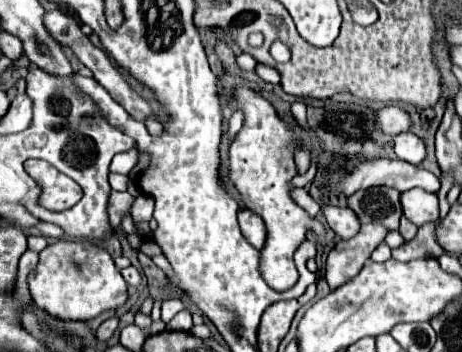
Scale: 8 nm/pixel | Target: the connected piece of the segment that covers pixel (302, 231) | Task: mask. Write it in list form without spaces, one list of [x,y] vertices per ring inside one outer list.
[[[248,85],[234,87],[232,99],[244,113],[244,125],[230,145],[228,179],[240,191],[242,203],[258,213],[266,223],[268,237],[266,245],[262,247],[262,277],[272,289],[284,291],[298,281],[292,255],[306,241],[306,231],[325,234],[326,230],[318,220],[308,217],[308,213],[290,199],[290,179],[296,175],[296,165],[290,151],[290,131],[286,131],[286,125],[278,117],[276,109]]]

